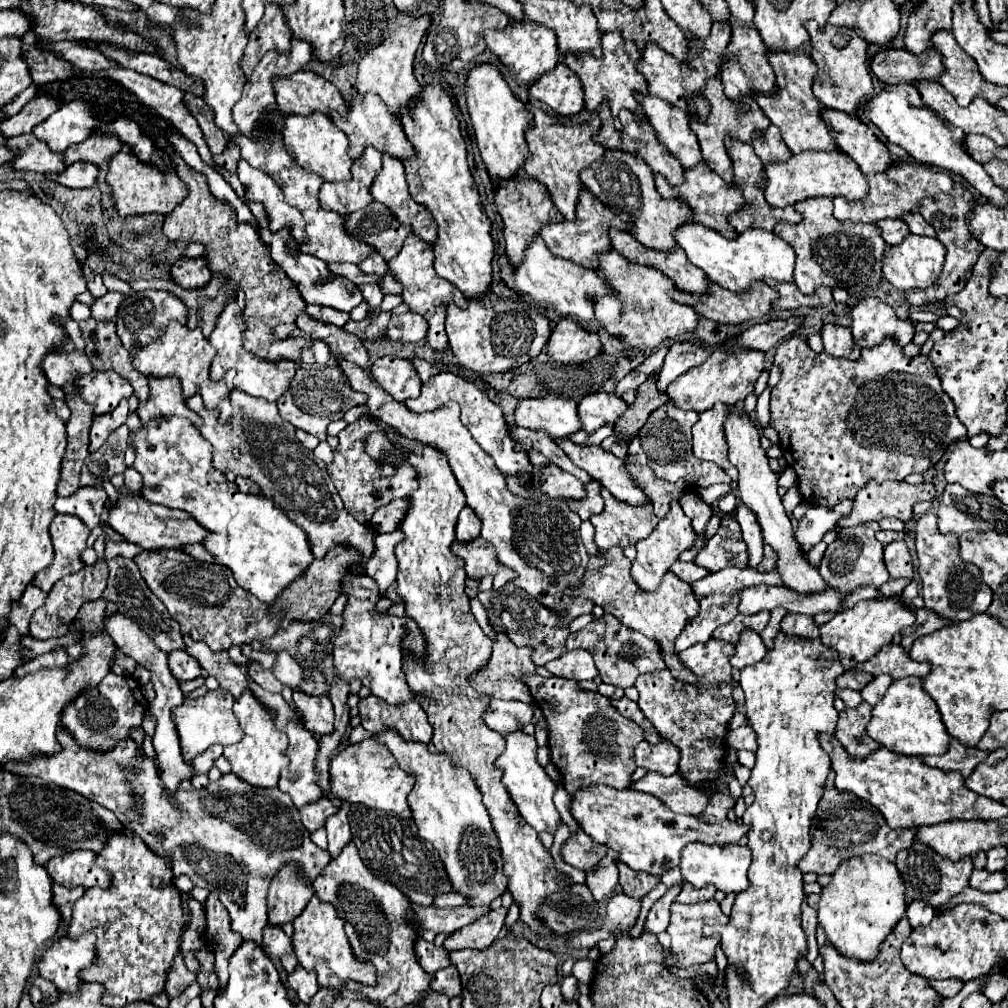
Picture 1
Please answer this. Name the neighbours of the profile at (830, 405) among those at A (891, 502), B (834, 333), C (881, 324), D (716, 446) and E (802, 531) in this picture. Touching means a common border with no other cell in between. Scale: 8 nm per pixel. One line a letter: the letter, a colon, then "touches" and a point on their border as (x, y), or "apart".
A: touches (879, 482)
B: touches (843, 357)
C: touches (882, 342)
D: apart
E: touches (833, 505)

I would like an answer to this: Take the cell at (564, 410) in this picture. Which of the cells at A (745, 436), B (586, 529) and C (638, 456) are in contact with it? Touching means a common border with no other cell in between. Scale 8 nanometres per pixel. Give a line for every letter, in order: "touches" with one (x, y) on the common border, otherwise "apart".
A: apart
B: apart
C: apart

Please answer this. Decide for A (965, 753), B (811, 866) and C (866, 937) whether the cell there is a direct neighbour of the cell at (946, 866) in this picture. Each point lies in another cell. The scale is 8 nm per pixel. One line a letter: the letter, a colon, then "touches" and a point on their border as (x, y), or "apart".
A: apart
B: touches (902, 850)
C: touches (903, 881)

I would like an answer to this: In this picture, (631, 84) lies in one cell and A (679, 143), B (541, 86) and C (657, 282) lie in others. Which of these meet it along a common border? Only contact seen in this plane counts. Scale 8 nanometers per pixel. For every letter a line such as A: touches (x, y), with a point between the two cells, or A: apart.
A: touches (642, 109)
B: touches (577, 78)
C: apart

